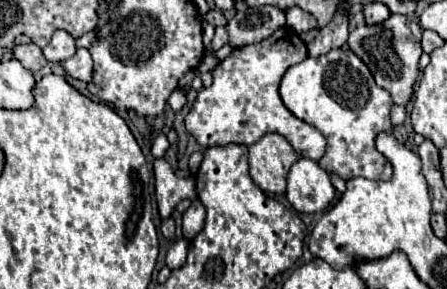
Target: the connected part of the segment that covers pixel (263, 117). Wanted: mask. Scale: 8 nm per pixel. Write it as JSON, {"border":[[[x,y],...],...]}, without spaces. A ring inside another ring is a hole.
{"border":[[[288,26],[278,28],[276,32],[272,32],[270,38],[258,44],[232,50],[232,54],[226,56],[212,72],[212,86],[202,88],[198,92],[192,110],[186,116],[186,130],[204,148],[230,142],[250,146],[266,132],[276,132],[284,136],[300,156],[320,160],[320,156],[324,156],[326,152],[326,138],[314,126],[296,118],[284,106],[278,94],[278,86],[284,72],[290,66],[302,62],[306,56],[306,44]]]}

